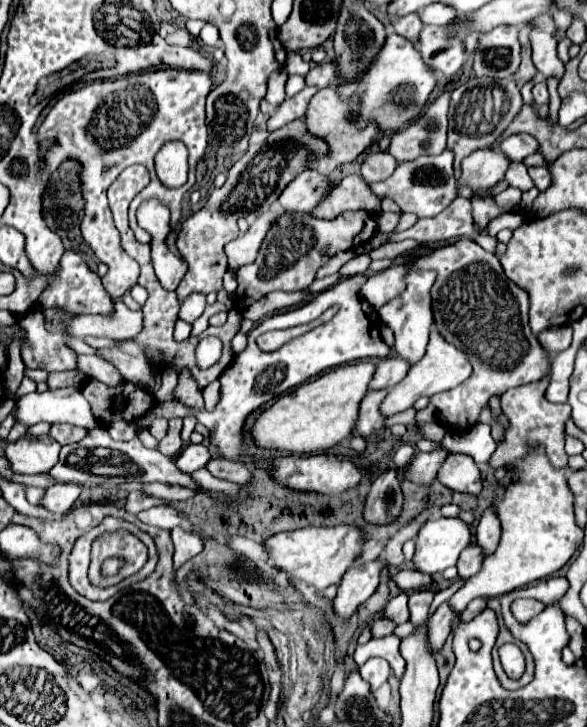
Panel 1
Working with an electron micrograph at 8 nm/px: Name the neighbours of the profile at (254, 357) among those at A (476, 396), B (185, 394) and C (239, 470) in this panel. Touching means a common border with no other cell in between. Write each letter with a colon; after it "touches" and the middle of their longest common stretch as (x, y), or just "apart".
A: touches (366, 298)
B: touches (188, 405)
C: touches (237, 460)

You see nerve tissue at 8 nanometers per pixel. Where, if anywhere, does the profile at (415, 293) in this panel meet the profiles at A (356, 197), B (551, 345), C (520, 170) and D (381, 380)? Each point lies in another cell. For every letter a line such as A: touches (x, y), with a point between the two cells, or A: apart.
A: apart
B: apart
C: apart
D: touches (403, 359)

